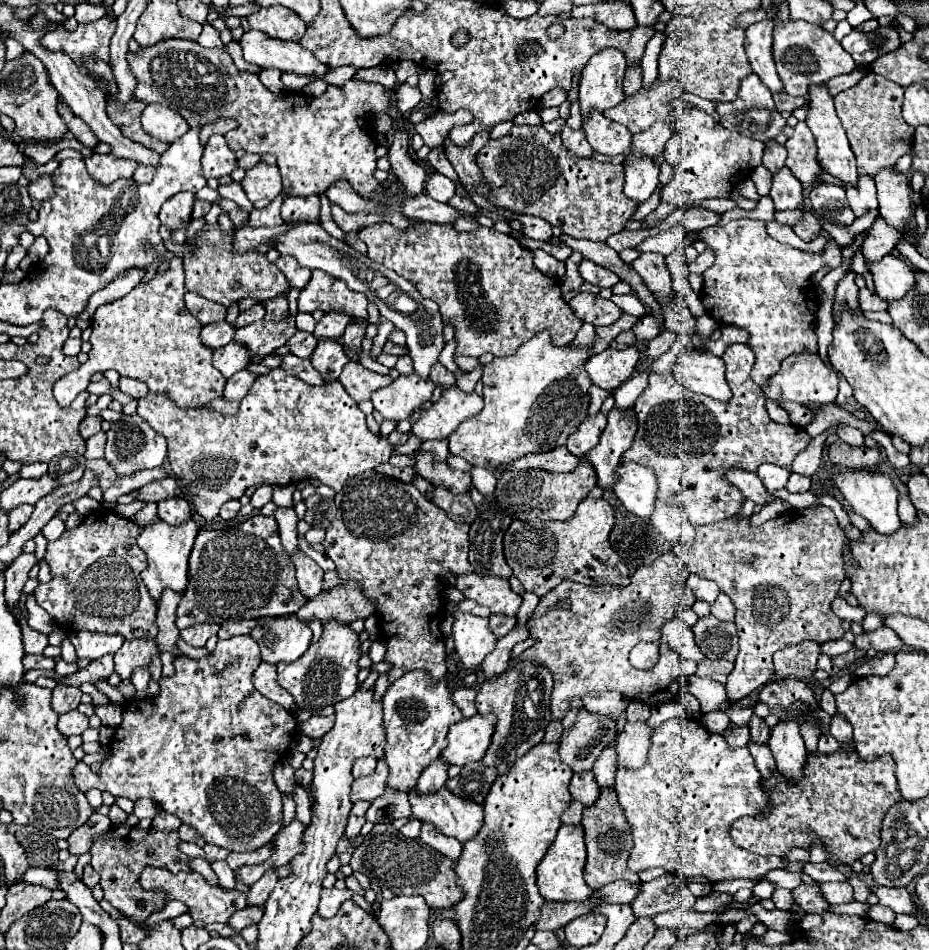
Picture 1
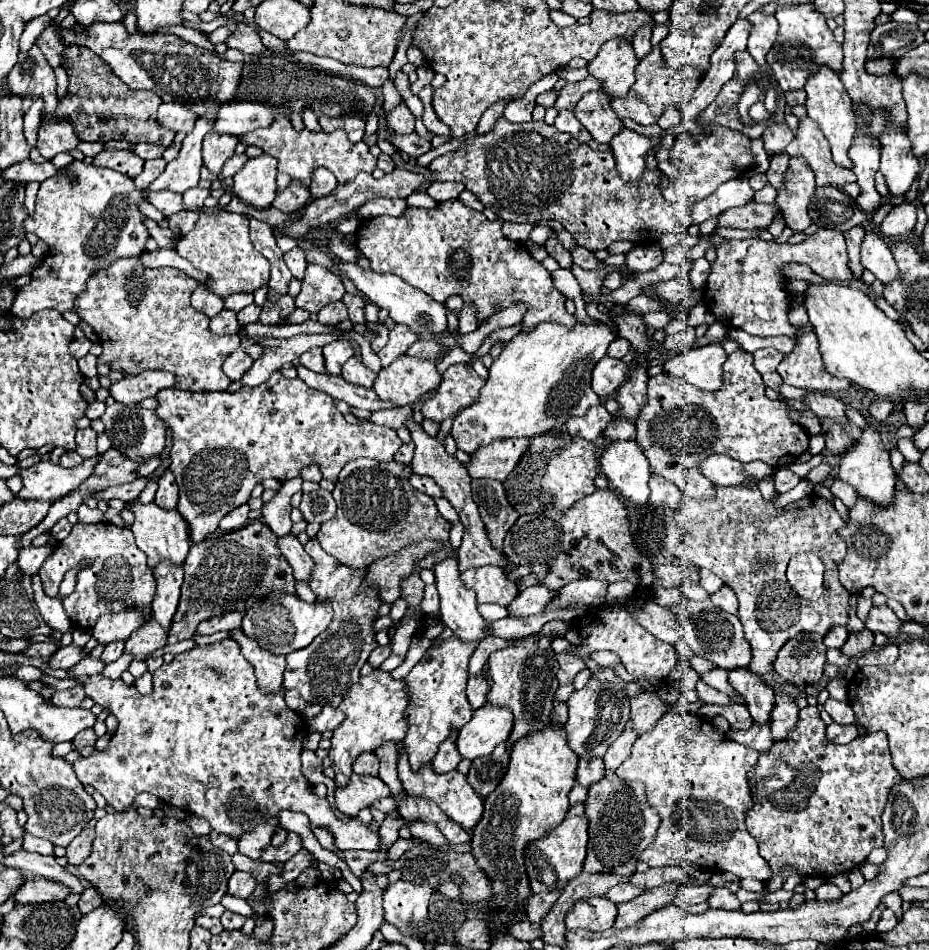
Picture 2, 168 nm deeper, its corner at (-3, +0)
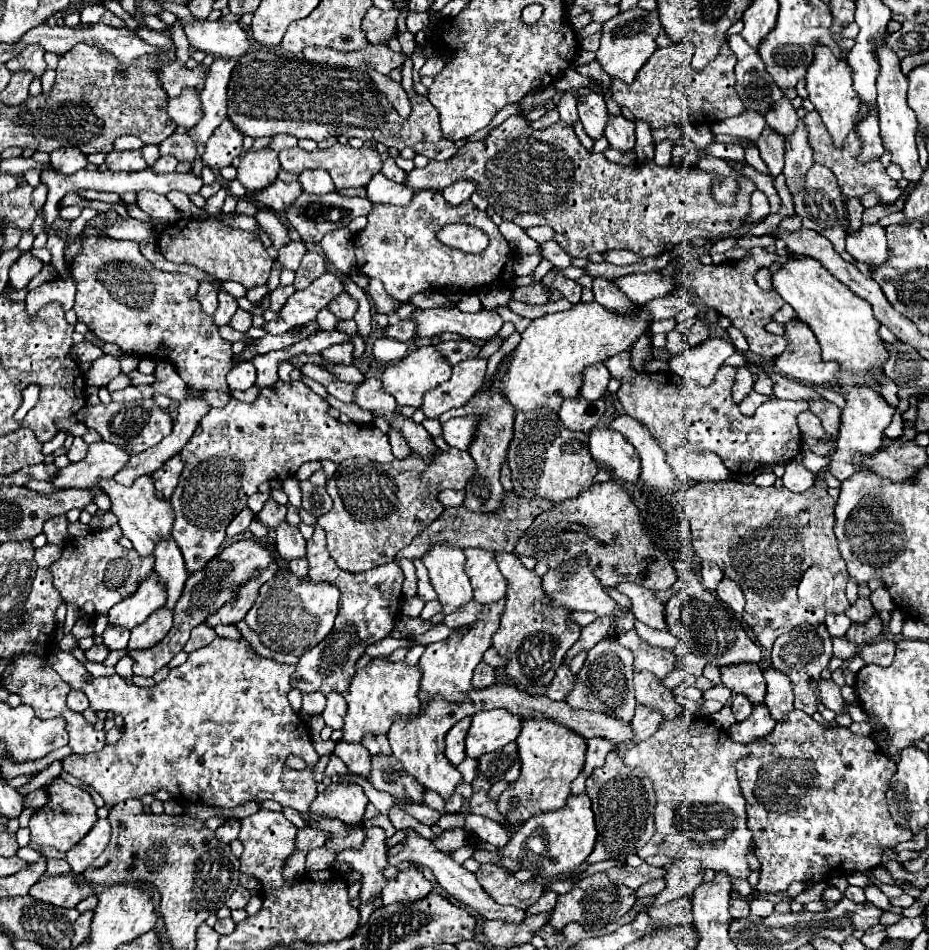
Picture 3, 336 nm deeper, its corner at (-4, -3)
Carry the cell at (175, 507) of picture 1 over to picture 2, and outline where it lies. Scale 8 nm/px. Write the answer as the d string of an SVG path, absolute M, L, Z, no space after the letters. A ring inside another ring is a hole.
M167 470L159 478L159 490L157 490L157 496L155 496L155 504L159 504L161 508L167 508L167 510L175 510L177 500L179 500L179 488L177 488L175 476L173 476L171 470Z

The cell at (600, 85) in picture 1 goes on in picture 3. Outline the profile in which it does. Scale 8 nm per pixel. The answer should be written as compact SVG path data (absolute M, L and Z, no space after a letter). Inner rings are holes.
M636 7L632 11L618 13L610 21L606 21L602 27L602 41L600 41L600 49L596 51L596 61L602 65L602 69L612 79L620 79L630 85L634 81L638 69L656 51L654 39L660 31L662 31L662 25L660 25L656 11L644 11L644 9Z

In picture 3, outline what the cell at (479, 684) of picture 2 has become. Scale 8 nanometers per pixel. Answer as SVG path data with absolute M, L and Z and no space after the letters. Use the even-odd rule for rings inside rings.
M484 661L478 663L478 667L474 669L474 677L472 677L472 687L474 689L486 689L490 685L494 685L496 681L496 673L490 665L486 665Z

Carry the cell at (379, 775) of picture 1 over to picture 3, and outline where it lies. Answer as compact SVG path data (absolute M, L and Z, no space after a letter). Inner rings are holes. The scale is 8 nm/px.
M330 783L324 793L314 799L314 815L330 815L344 823L358 823L364 817L368 797L358 783Z

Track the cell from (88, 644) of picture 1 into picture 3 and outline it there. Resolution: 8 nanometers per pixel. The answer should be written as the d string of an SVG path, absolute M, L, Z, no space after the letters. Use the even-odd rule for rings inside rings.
M154 573L148 581L144 581L130 599L122 599L122 603L114 605L108 611L108 625L112 627L124 627L134 629L140 623L144 623L154 611L164 607L164 591L158 579L154 579Z

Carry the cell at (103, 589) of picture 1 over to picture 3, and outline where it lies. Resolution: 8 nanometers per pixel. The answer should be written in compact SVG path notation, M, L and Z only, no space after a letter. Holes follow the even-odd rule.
M114 525L104 531L92 531L82 539L70 539L66 543L62 557L50 567L54 587L64 603L76 603L78 607L92 603L94 613L104 615L110 607L134 595L140 583L150 577L150 573L154 571L154 561L140 557L134 549L124 549L120 545L120 537L122 531L118 525Z

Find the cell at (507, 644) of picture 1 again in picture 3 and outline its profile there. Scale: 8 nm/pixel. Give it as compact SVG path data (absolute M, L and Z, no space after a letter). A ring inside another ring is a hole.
M618 583L614 585L620 593L628 595L632 601L632 609L638 621L644 621L652 629L666 629L664 623L664 603L654 597L654 591L634 585L634 583Z

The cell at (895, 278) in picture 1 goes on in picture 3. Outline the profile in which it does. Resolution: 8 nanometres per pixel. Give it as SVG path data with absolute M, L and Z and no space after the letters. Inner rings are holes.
M862 225L862 231L858 231L856 235L848 235L846 251L856 261L862 261L870 267L880 267L882 263L886 263L886 257L888 257L884 227Z

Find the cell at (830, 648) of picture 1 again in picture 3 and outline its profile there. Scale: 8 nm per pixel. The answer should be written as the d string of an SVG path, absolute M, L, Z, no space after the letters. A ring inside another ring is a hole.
M828 615L826 617L826 627L828 627L828 633L832 639L840 639L846 635L848 627L852 625L850 619L846 619L846 615Z

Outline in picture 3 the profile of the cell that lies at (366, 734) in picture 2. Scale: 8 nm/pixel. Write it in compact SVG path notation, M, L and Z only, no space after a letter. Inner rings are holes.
M386 657L372 659L362 671L358 671L350 687L342 693L348 703L348 713L344 717L342 739L346 743L362 743L364 735L386 735L396 717L410 717L420 711L418 687L420 687L420 671L418 667L408 667L404 663L388 663Z

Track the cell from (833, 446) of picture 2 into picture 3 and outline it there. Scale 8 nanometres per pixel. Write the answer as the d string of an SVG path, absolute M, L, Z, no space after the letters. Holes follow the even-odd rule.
M822 399L818 403L810 403L810 409L822 421L822 425L826 429L826 441L836 443L838 429L840 429L840 421L842 421L840 419L840 409L834 403L826 401L826 399Z

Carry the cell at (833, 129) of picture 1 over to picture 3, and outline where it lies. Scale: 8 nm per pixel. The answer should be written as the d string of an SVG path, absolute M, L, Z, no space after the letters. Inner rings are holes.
M818 47L818 51L814 53L814 63L810 65L810 71L806 75L806 89L808 89L808 99L814 103L822 123L826 125L834 141L834 147L842 149L848 133L856 125L856 115L860 111L858 95L854 95L852 75L850 69L846 67L846 61L836 59L828 47Z

